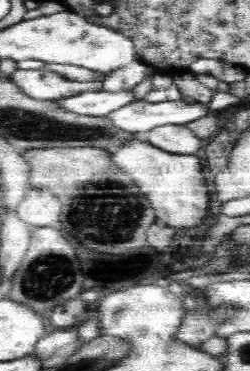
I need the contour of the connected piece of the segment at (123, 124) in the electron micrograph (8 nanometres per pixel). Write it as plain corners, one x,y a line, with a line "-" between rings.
181,99
149,103
147,100
137,100
131,105
117,110
109,116
117,128
133,133
147,132
167,125
186,126
211,115
210,101
194,101
187,103

